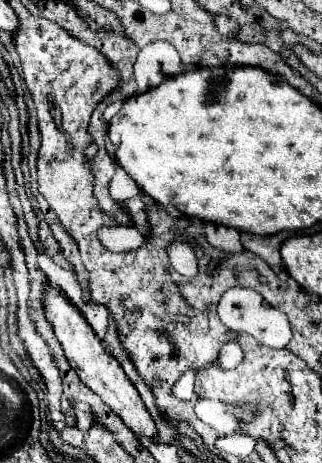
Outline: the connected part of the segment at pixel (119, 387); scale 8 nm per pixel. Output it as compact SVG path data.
M49 283L45 285L45 301L43 303L45 303L45 317L49 319L49 323L55 331L55 337L59 339L59 343L65 351L67 361L77 371L81 381L87 383L87 387L91 387L91 391L95 391L125 421L125 425L137 437L153 439L155 437L155 423L153 423L149 411L145 409L137 389L131 385L131 381L123 373L121 365L103 349L101 339L95 335L95 331L91 329L91 325L87 323L87 319L79 311L79 307L75 307L57 287L53 287Z

